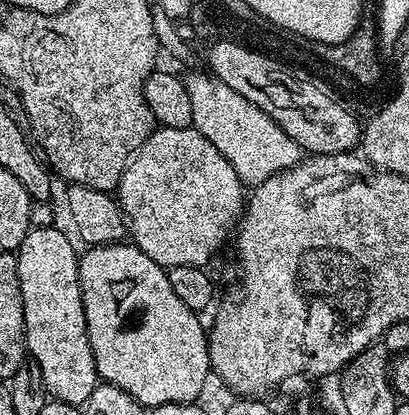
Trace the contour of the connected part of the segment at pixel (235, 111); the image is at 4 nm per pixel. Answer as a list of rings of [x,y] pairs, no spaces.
[[[189,71],[183,77],[184,85],[190,90],[190,103],[194,110],[192,127],[217,147],[238,174],[244,186],[255,186],[266,182],[274,174],[300,163],[302,149],[270,114],[258,110],[254,102],[246,102],[238,90],[230,90],[226,82],[215,76]]]

